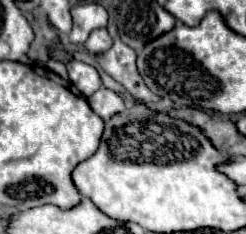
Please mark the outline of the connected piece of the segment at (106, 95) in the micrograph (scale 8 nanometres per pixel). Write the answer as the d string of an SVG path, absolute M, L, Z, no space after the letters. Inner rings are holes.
M104 86L88 98L88 104L92 106L92 110L94 110L104 122L108 122L114 114L118 114L118 112L124 110L122 98L120 98L116 92L112 92L112 90L104 88Z

